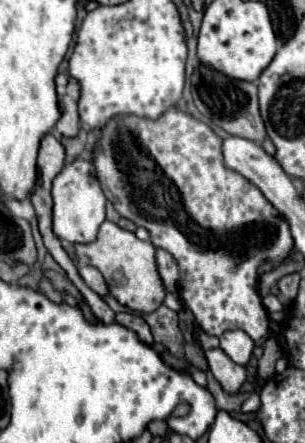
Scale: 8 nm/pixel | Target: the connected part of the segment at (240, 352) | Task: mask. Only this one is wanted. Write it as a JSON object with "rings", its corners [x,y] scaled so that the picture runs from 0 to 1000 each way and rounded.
{"rings":[[[761,745],[761,749],[734,749],[734,758],[721,758],[721,786],[774,817],[807,826],[820,804],[826,804],[826,786],[833,772],[820,758],[800,758],[800,749],[787,745]]]}

